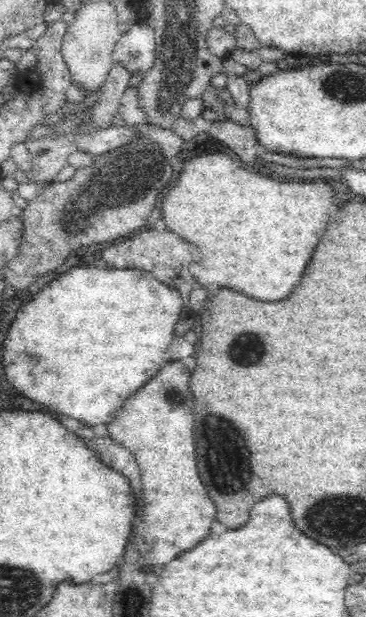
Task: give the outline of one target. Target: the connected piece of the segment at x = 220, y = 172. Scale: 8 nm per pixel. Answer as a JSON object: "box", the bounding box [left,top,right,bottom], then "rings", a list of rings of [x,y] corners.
{"box":[163,153,335,301],"rings":[[[213,153],[193,157],[187,163],[185,171],[179,175],[177,185],[165,197],[163,217],[175,233],[201,249],[201,259],[191,265],[191,273],[201,286],[217,283],[259,301],[279,301],[285,299],[301,281],[303,271],[309,265],[313,251],[317,249],[315,245],[319,245],[323,237],[329,221],[329,205],[333,203],[335,195],[333,189],[330,184],[321,181],[271,181],[237,167],[237,163],[233,163],[227,153]]]}

